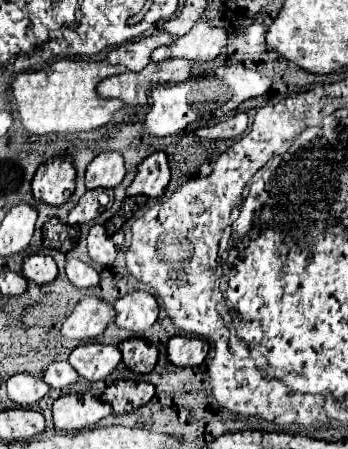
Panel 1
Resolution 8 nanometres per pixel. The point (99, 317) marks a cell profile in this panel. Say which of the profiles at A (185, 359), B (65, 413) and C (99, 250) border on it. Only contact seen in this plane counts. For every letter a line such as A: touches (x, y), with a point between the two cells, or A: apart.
A: apart
B: apart
C: apart

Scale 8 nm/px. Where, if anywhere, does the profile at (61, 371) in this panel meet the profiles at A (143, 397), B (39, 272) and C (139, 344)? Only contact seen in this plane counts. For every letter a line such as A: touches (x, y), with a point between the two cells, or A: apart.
A: apart
B: apart
C: apart

